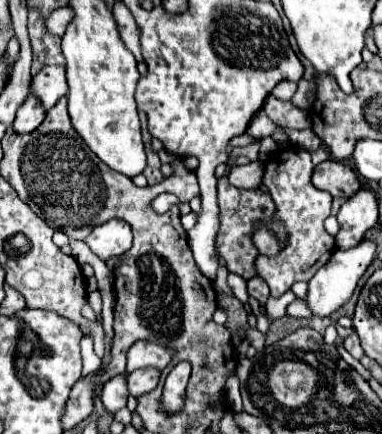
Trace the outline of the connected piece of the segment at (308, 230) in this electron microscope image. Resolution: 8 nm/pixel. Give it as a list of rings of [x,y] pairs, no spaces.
[[[296,145],[278,149],[274,157],[266,163],[266,169],[264,169],[264,185],[268,187],[276,203],[276,217],[286,225],[290,233],[290,241],[284,251],[280,251],[274,257],[260,254],[256,261],[256,269],[260,277],[270,285],[270,293],[274,297],[280,297],[286,291],[290,291],[296,281],[308,283],[314,277],[314,273],[322,265],[326,265],[326,261],[336,249],[334,237],[322,225],[324,219],[330,215],[332,195],[312,185],[310,181],[312,171],[314,171],[314,165],[312,165],[310,151],[296,147]]]

